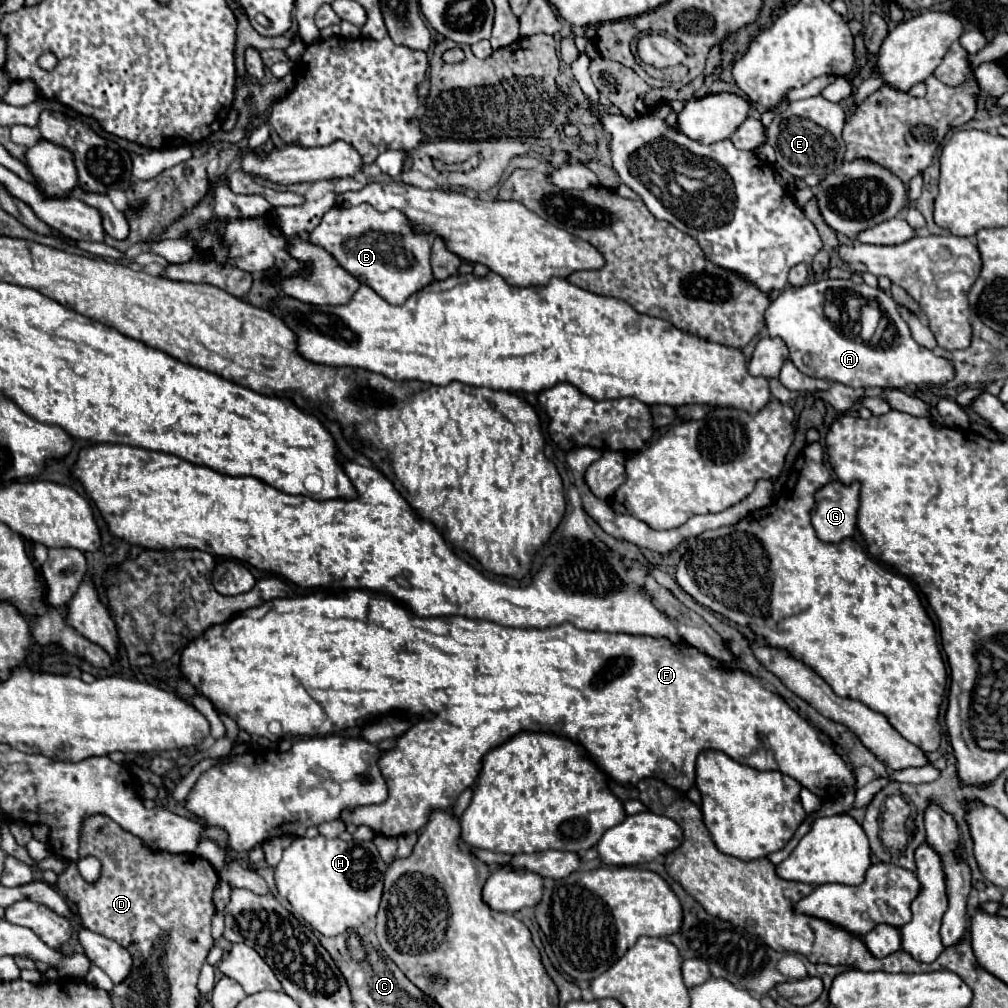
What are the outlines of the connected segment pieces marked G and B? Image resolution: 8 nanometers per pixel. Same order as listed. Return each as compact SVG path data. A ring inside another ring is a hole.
M830 480L816 492L812 526L824 542L840 542L854 534L860 484Z
M358 204L350 208L334 206L330 208L322 222L312 230L308 236L308 242L322 246L326 252L332 254L332 258L354 278L358 278L360 284L370 286L378 296L382 296L390 304L402 304L406 298L424 286L434 282L432 276L432 266L430 266L430 252L432 252L432 232L416 232L414 224L406 214L400 210L388 210L388 212L378 212L370 204Z

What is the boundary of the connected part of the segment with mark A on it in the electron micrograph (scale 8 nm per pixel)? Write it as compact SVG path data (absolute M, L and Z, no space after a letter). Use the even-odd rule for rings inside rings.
M820 280L806 284L802 288L788 288L778 298L772 300L766 314L766 332L768 336L784 338L790 360L798 370L810 374L812 378L826 378L830 382L842 382L852 388L904 388L908 384L942 384L954 376L954 368L950 362L932 350L920 346L912 334L908 324L902 320L896 302L886 290L870 288L866 284L854 284L852 280ZM846 290L858 290L858 294L866 294L866 298L878 298L880 308L892 312L892 324L896 328L896 336L886 346L866 344L860 336L852 336L848 328L842 328L842 316L838 312L838 294ZM822 302L836 302L836 306L822 306Z

